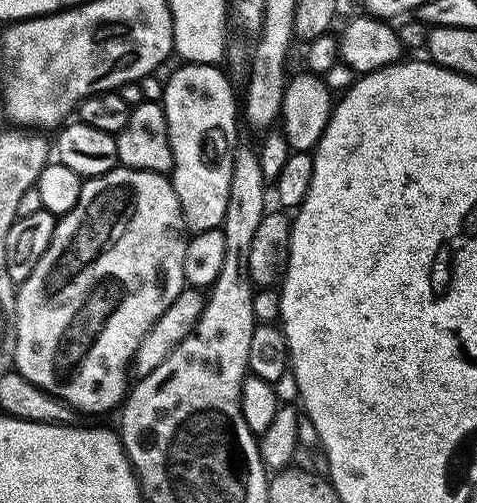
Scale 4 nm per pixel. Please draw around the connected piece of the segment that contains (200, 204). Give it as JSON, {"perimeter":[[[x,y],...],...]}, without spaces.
{"perimeter":[[[183,63],[168,79],[161,104],[166,111],[169,127],[170,149],[174,155],[171,182],[181,203],[184,228],[192,234],[220,228],[225,207],[228,206],[229,187],[232,185],[232,167],[237,152],[237,119],[239,101],[229,81],[230,76],[222,68],[209,64]]]}

